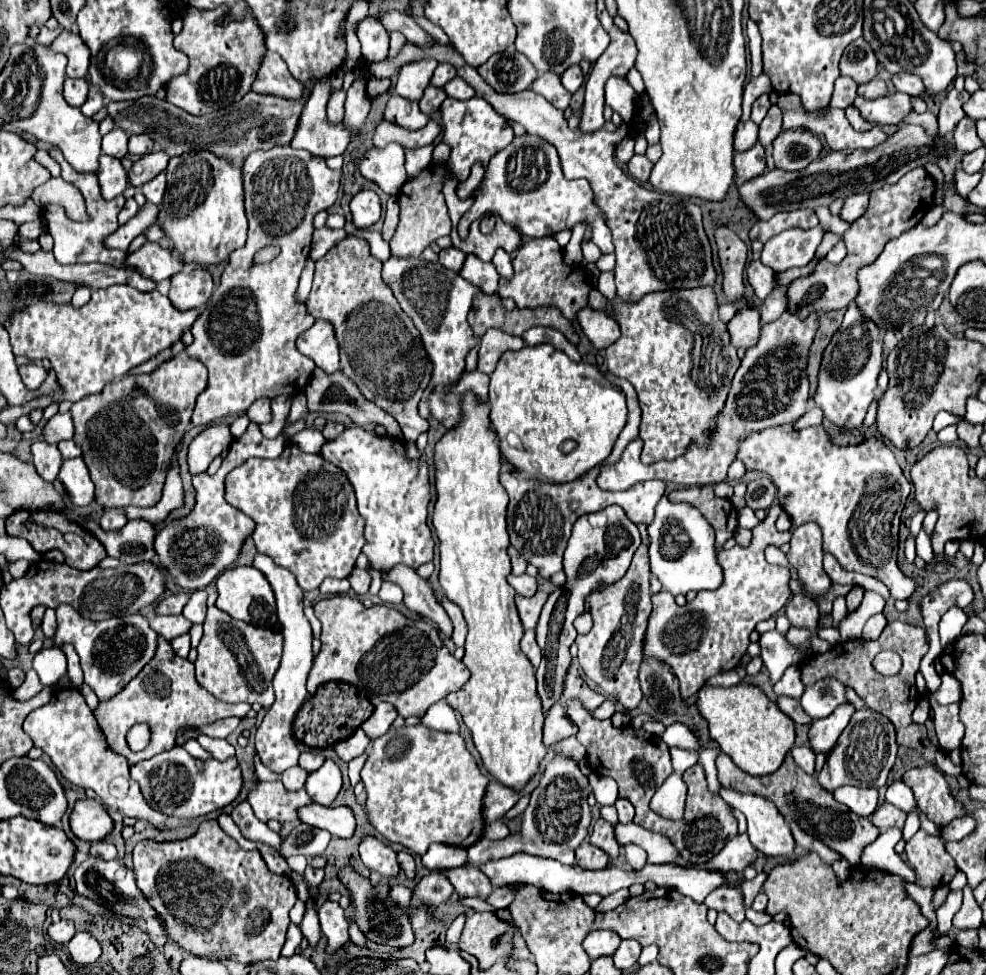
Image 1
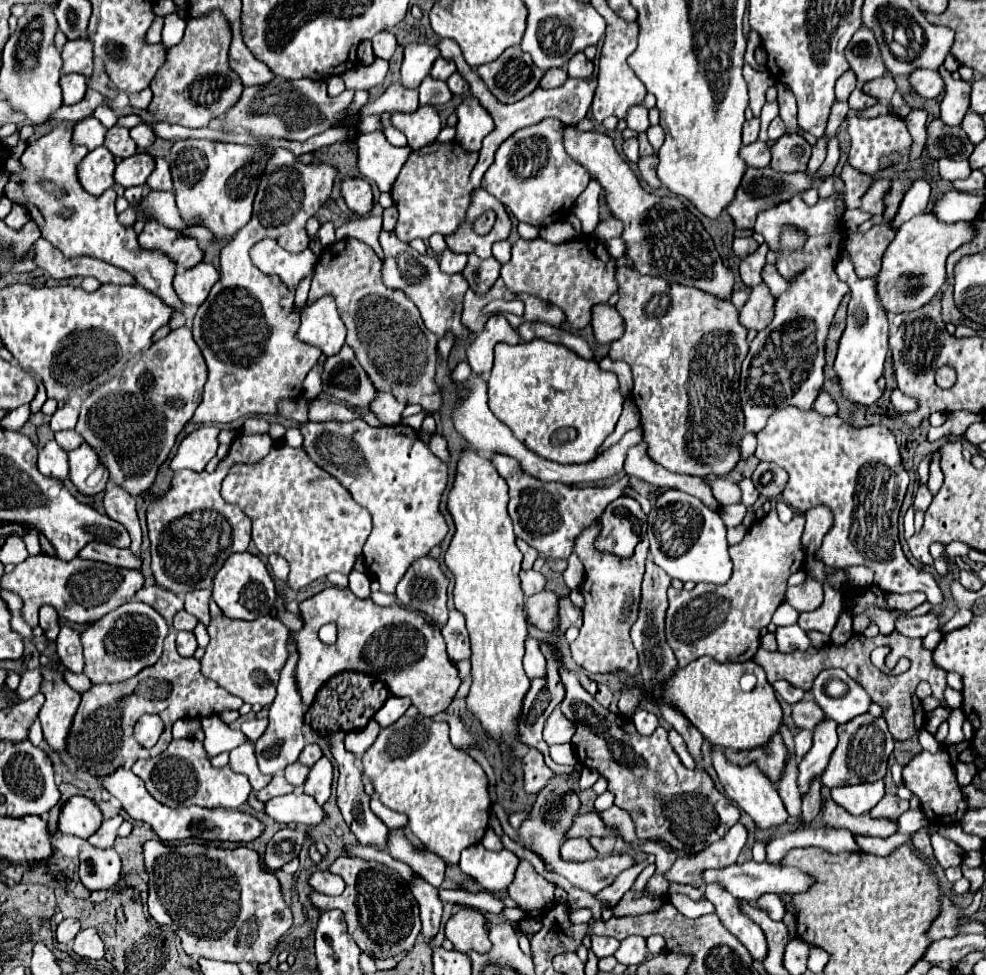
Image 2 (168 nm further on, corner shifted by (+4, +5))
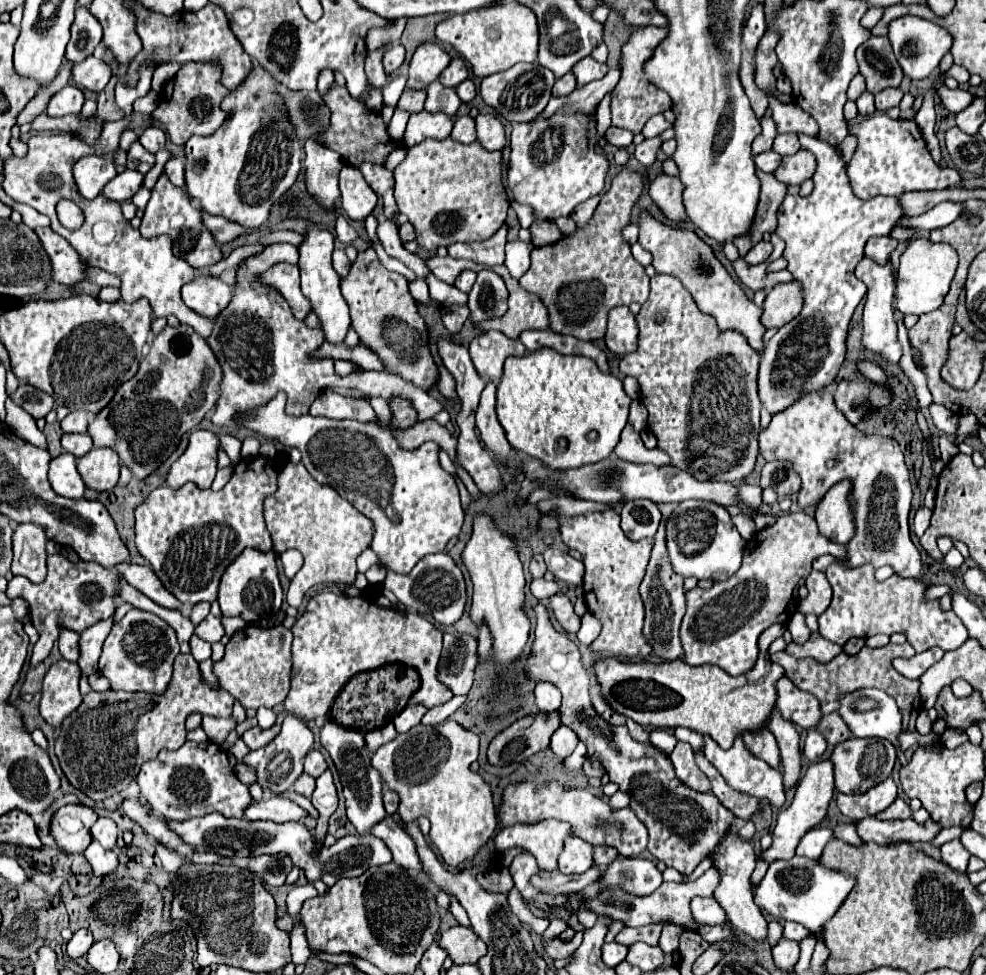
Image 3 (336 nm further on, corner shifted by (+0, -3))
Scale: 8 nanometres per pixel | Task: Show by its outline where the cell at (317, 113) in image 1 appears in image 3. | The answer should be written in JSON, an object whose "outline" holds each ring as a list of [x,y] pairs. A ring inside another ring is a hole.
{"outline":[[[406,75],[394,77],[394,79],[382,89],[382,101],[384,101],[386,105],[392,105],[392,107],[394,107],[394,105],[398,103],[398,97],[402,95],[404,87],[406,87]]]}

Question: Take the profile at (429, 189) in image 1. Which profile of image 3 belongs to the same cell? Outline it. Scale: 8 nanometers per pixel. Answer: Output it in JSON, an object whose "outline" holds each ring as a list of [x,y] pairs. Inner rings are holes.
{"outline":[[[450,137],[444,141],[426,139],[420,145],[408,149],[406,159],[394,169],[394,197],[398,211],[408,217],[414,225],[416,241],[424,249],[436,249],[440,245],[448,247],[452,243],[480,243],[488,241],[506,221],[508,197],[502,185],[502,151],[486,151],[478,145],[478,141],[462,145],[452,141]]]}

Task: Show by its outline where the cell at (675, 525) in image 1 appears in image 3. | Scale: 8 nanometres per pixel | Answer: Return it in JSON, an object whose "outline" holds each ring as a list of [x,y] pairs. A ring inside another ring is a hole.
{"outline":[[[682,501],[676,505],[672,515],[666,519],[666,549],[672,571],[686,577],[696,577],[698,581],[726,581],[738,569],[742,561],[746,541],[740,537],[732,525],[730,515],[716,503],[710,501]]]}

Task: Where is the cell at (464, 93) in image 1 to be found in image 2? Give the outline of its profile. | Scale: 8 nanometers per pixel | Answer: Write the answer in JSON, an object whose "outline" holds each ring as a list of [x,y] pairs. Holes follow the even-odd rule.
{"outline":[[[456,71],[446,83],[448,83],[448,87],[450,87],[450,91],[452,91],[454,95],[464,95],[466,91],[470,91],[470,85],[462,79],[462,75],[460,75],[458,71]]]}

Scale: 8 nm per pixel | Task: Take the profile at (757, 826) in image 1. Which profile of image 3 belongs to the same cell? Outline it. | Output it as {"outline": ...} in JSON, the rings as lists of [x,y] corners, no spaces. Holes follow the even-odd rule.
{"outline":[[[704,737],[704,741],[706,741],[704,743],[704,755],[720,771],[720,775],[726,779],[726,783],[732,789],[758,799],[760,805],[770,805],[770,807],[776,807],[776,809],[784,805],[784,789],[782,789],[782,775],[780,775],[780,771],[772,769],[762,759],[756,759],[748,749],[744,749],[744,743],[742,741],[736,741],[726,751],[720,749],[718,743],[712,741],[710,737]]]}

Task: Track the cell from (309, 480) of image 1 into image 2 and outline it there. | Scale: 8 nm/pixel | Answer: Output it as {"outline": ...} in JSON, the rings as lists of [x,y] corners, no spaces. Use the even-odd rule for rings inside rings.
{"outline":[[[276,445],[270,455],[256,465],[234,465],[222,483],[222,497],[226,497],[228,503],[236,503],[252,519],[252,541],[262,555],[278,553],[290,563],[288,585],[294,591],[300,591],[332,571],[348,575],[372,531],[370,513],[362,509],[330,473],[312,463],[304,449],[288,445]]]}

